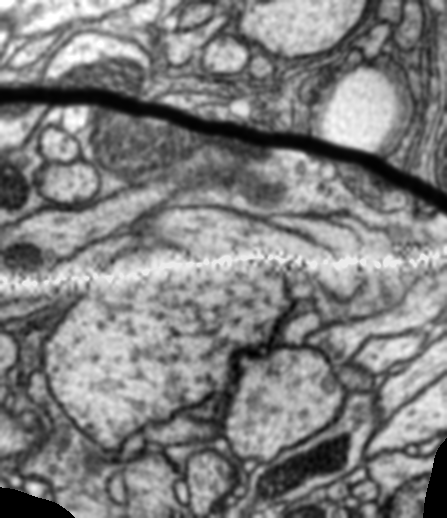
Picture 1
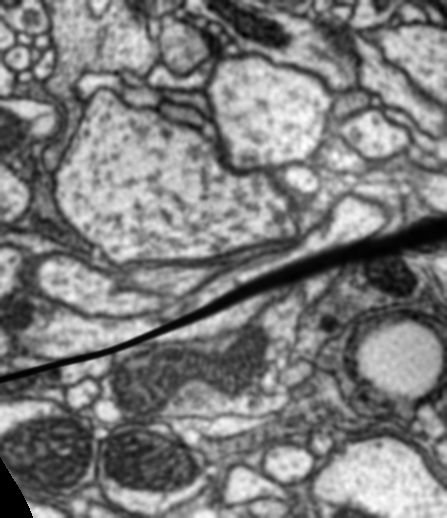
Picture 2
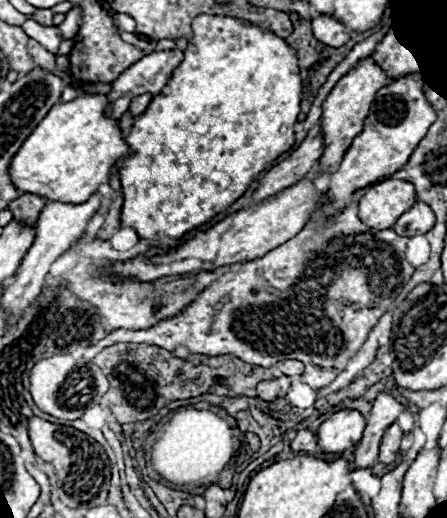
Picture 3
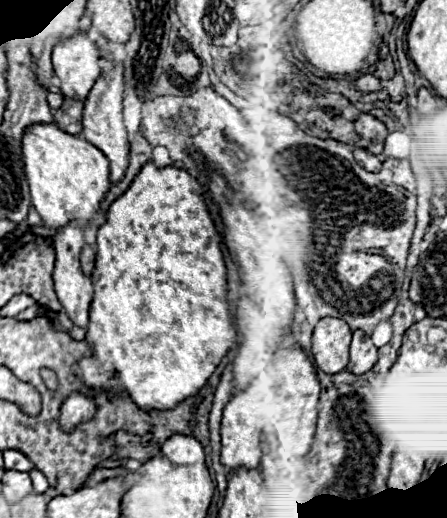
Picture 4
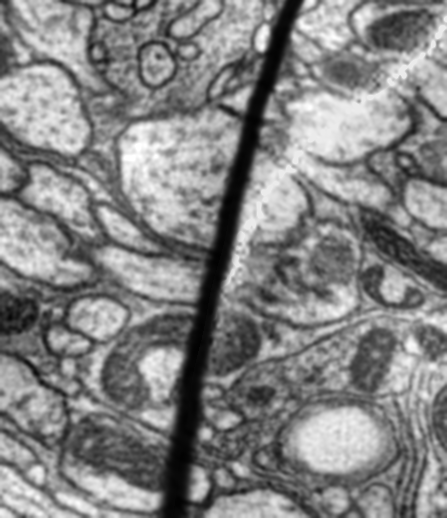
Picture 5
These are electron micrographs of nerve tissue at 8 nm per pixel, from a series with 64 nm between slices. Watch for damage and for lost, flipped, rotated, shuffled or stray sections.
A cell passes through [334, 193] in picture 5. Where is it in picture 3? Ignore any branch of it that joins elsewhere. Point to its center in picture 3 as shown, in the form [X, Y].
[59, 225]

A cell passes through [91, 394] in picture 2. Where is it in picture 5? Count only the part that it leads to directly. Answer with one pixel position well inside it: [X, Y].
[65, 344]

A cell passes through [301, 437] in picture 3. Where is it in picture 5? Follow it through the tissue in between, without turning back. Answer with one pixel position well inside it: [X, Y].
[222, 477]

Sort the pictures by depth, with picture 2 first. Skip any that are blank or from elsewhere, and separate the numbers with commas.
2, 1, 3, 4, 5

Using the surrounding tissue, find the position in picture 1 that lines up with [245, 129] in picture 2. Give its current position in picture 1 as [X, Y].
[246, 388]

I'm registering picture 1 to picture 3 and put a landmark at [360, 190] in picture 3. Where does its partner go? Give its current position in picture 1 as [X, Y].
[89, 210]

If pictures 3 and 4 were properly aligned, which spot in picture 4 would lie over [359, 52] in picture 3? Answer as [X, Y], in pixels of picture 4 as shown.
[218, 458]

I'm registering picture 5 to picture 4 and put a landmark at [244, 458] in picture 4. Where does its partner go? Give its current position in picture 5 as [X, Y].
[40, 191]

